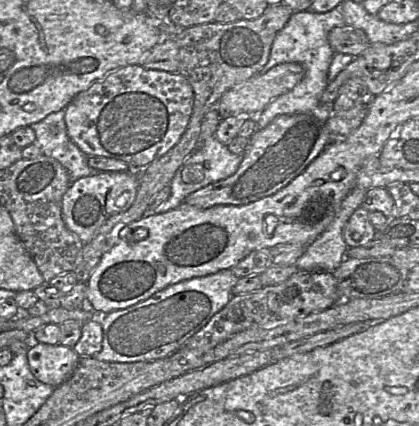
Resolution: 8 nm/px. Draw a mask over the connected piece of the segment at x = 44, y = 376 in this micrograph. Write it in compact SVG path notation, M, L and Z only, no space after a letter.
M36 344L27 353L33 375L54 388L64 383L78 366L80 356L73 348L61 344Z

